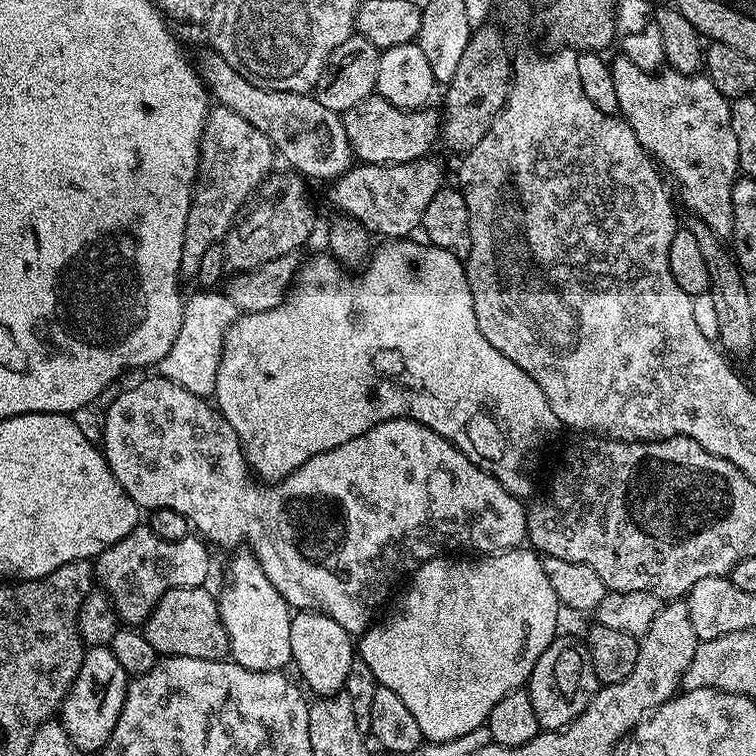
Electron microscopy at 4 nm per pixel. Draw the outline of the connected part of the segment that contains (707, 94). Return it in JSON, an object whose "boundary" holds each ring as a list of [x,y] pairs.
{"boundary":[[[617,55],[611,61],[614,90],[618,90],[619,115],[628,121],[634,130],[638,142],[652,157],[653,161],[665,173],[672,172],[676,184],[680,187],[680,200],[692,211],[695,219],[706,222],[710,230],[721,238],[732,234],[732,203],[730,194],[734,190],[734,182],[738,179],[740,163],[738,162],[738,138],[734,138],[734,126],[730,126],[730,110],[732,105],[722,94],[718,94],[718,86],[710,82],[706,74],[687,76],[671,70],[647,72],[630,62],[630,58]]]}

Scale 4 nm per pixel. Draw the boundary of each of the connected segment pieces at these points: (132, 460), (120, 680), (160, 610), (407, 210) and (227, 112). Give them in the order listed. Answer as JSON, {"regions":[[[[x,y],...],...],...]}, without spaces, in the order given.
{"regions":[[[[153,375],[151,379],[140,380],[133,388],[118,393],[116,401],[109,406],[108,413],[104,416],[102,451],[114,478],[120,483],[124,493],[135,504],[140,505],[141,509],[173,508],[178,510],[178,514],[185,516],[189,525],[213,545],[214,543],[221,544],[224,548],[236,550],[243,545],[240,543],[245,540],[249,544],[245,545],[255,556],[257,565],[262,570],[266,570],[266,578],[274,582],[278,594],[282,594],[282,598],[286,598],[286,602],[293,609],[325,612],[327,616],[334,618],[334,622],[338,622],[338,626],[342,626],[342,630],[353,634],[363,634],[373,623],[372,615],[379,610],[380,603],[391,594],[392,587],[400,579],[403,581],[405,577],[415,572],[427,560],[433,560],[435,556],[452,550],[448,548],[473,548],[476,551],[473,553],[476,554],[495,554],[521,547],[525,543],[528,534],[528,514],[525,505],[520,505],[523,504],[521,497],[510,495],[502,486],[502,482],[498,482],[490,473],[483,472],[478,466],[474,466],[474,462],[470,462],[470,458],[466,458],[462,450],[458,450],[446,438],[434,434],[434,430],[422,426],[417,420],[407,418],[384,420],[378,426],[358,434],[358,438],[350,438],[350,442],[342,442],[342,446],[334,446],[334,450],[314,454],[314,458],[310,458],[305,464],[296,465],[294,471],[289,472],[286,479],[265,482],[254,475],[248,466],[248,461],[244,459],[244,452],[240,449],[240,439],[234,426],[230,426],[230,422],[226,422],[224,415],[205,397],[190,394],[190,390],[182,390],[178,382],[170,382],[161,376]]],[[[89,647],[85,651],[82,666],[72,680],[72,687],[68,689],[58,713],[70,742],[80,753],[99,753],[106,746],[110,734],[114,734],[114,726],[118,726],[118,714],[122,714],[129,679],[128,672],[122,670],[118,658],[114,658],[111,647]]],[[[172,588],[160,596],[159,602],[142,625],[144,637],[150,642],[153,652],[161,657],[185,656],[186,658],[202,658],[203,660],[223,660],[229,655],[228,635],[220,617],[220,605],[217,597],[203,588]]],[[[433,158],[412,159],[396,164],[356,164],[331,185],[336,210],[362,222],[373,235],[385,239],[403,239],[420,228],[422,214],[434,194],[445,187],[440,164]]],[[[221,106],[209,107],[200,139],[200,167],[196,173],[192,205],[186,218],[186,234],[182,242],[181,277],[195,278],[206,250],[221,243],[228,235],[237,223],[236,215],[247,202],[248,195],[255,188],[259,189],[273,171],[272,156],[274,158],[273,144],[261,130],[255,129],[234,110]]]]}

